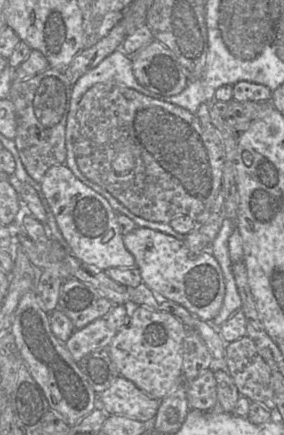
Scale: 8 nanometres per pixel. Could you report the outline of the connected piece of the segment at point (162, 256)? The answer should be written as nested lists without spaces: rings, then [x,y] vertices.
[[[136,227],[123,236],[126,249],[132,254],[142,283],[157,295],[171,300],[205,322],[211,322],[219,313],[225,281],[220,265],[208,251],[193,251],[175,237],[159,231]]]

